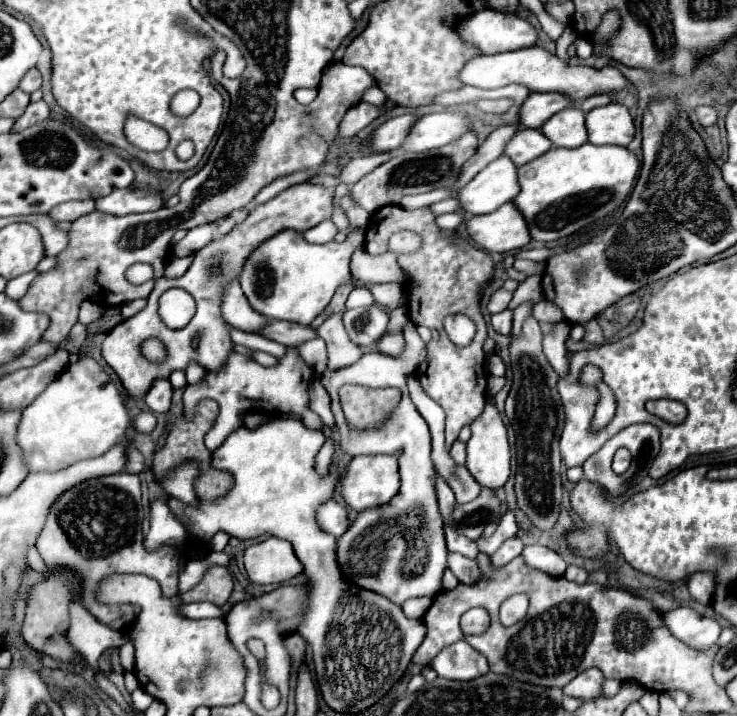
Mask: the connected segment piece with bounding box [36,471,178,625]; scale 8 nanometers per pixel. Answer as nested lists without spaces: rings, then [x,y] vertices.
[[[126,471],[116,473],[116,475],[104,475],[104,477],[94,477],[88,481],[82,481],[68,491],[64,491],[48,509],[46,523],[36,539],[36,549],[46,561],[48,567],[68,567],[76,573],[80,573],[84,581],[84,605],[86,609],[104,625],[114,625],[114,619],[126,617],[126,623],[134,621],[140,613],[138,605],[108,605],[100,603],[96,599],[96,589],[98,583],[104,577],[110,577],[114,573],[144,573],[152,579],[156,579],[162,587],[162,595],[166,599],[178,595],[178,551],[170,545],[162,545],[156,551],[148,551],[142,545],[142,519],[144,519],[144,509],[140,503],[140,479],[138,475],[130,475]]]

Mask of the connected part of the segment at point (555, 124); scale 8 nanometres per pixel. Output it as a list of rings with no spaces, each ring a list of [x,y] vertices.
[[[568,107],[556,115],[552,115],[540,131],[552,141],[554,147],[574,149],[586,143],[586,127],[584,127],[584,113],[580,109]]]

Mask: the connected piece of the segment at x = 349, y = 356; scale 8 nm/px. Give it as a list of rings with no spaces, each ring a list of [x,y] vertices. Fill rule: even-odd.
[[[332,315],[330,319],[326,319],[320,325],[318,335],[326,341],[330,369],[348,367],[362,357],[362,349],[356,343],[350,343],[350,337],[342,325],[342,315]]]

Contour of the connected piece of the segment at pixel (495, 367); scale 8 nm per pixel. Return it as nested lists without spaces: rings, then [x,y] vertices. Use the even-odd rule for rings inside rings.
[[[490,355],[488,357],[488,371],[494,375],[494,377],[504,377],[504,373],[506,373],[506,365],[504,365],[504,361],[500,359],[500,355]]]

